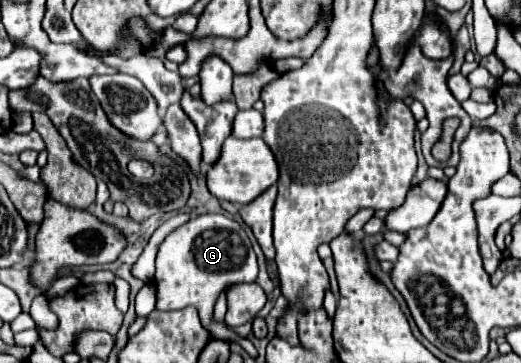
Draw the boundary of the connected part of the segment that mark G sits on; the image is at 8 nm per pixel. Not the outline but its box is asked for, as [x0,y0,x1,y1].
[152,213,258,339]

